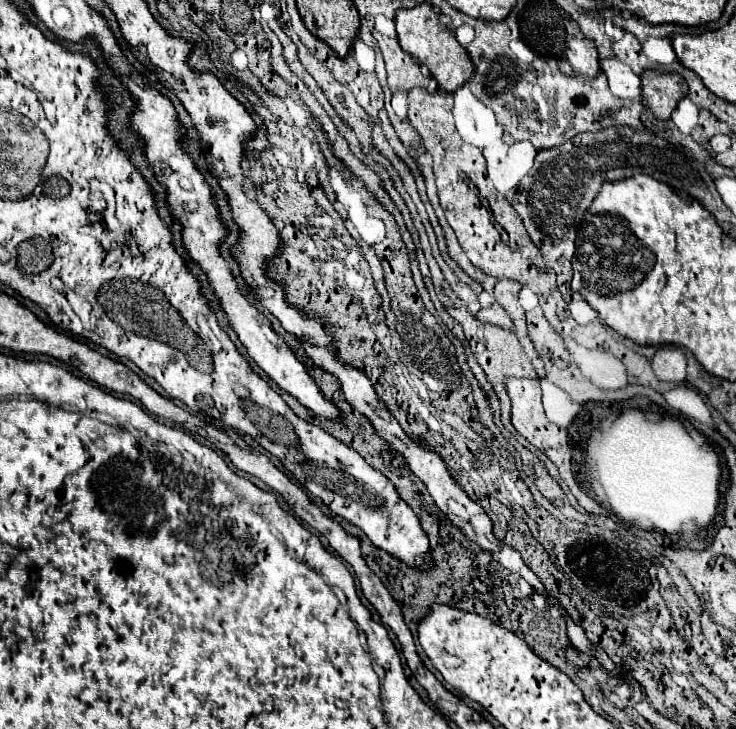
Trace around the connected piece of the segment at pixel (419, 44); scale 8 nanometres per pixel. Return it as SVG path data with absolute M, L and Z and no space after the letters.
M421 3L411 9L399 9L395 25L397 25L397 39L403 51L407 51L413 59L417 59L419 65L425 65L429 69L431 77L439 83L441 91L453 93L455 89L463 87L469 81L473 73L469 53L457 43L453 31L439 23L439 15L431 9L431 5Z

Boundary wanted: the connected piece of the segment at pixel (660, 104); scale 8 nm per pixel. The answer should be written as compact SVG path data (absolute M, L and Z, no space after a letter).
M643 71L641 75L643 105L661 121L669 119L679 101L687 97L689 85L679 73Z

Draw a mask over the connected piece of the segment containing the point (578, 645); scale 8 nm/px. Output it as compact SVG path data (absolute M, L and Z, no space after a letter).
M560 607L560 611L563 614L566 620L567 626L567 635L569 635L569 641L571 641L571 645L575 647L575 649L579 649L579 651L583 651L583 629L579 627L579 625L575 625L573 621L571 621L571 617Z

